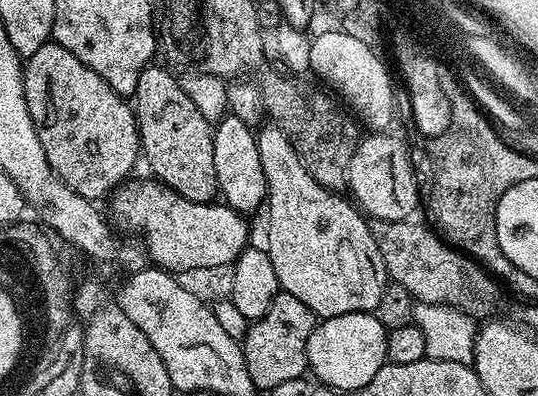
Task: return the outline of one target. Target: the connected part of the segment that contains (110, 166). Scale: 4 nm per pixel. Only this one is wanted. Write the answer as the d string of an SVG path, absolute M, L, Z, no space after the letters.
M47 43L40 47L40 51L25 58L22 82L28 109L42 139L46 158L58 177L84 199L98 203L101 197L109 198L119 188L117 185L133 171L134 164L140 161L138 118L131 102L129 105L126 102L129 100L124 99L123 94L112 91L110 84L100 79L92 67L80 63L72 51L57 43Z

